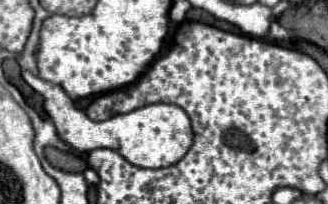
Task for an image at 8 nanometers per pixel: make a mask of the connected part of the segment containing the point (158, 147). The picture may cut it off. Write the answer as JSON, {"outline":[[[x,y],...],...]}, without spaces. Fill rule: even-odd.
{"outline":[[[23,70],[21,76],[37,94],[43,96],[43,108],[49,114],[49,118],[53,120],[59,136],[69,146],[73,146],[77,152],[91,152],[95,148],[113,148],[135,166],[165,168],[165,166],[179,162],[187,154],[187,150],[193,142],[189,116],[179,106],[149,104],[149,106],[137,108],[129,114],[119,114],[119,116],[113,116],[103,122],[93,122],[83,110],[75,108],[75,104],[67,96],[67,92],[63,88],[59,88],[57,84],[35,78],[29,70]]]}

